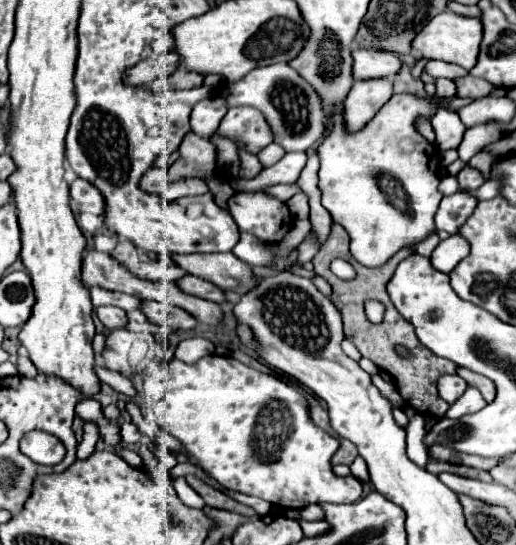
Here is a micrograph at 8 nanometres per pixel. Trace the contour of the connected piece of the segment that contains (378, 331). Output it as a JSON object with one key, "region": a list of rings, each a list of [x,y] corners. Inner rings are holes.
{"region":[[[332,224],[330,236],[326,238],[324,246],[314,256],[312,264],[314,264],[314,272],[320,274],[332,286],[330,300],[340,310],[340,314],[342,314],[346,338],[360,350],[360,354],[364,358],[372,360],[380,370],[388,372],[394,378],[394,384],[396,384],[400,396],[406,400],[408,406],[412,406],[420,414],[436,414],[436,416],[442,416],[448,410],[448,404],[438,396],[436,380],[440,376],[444,376],[444,374],[456,374],[456,368],[458,366],[454,362],[450,362],[450,360],[444,360],[444,358],[434,356],[428,348],[424,348],[418,342],[418,338],[414,334],[414,328],[406,320],[402,320],[402,316],[396,312],[396,308],[392,306],[392,302],[390,302],[390,298],[386,294],[386,282],[394,274],[394,268],[398,266],[400,260],[404,260],[410,254],[412,254],[410,248],[402,248],[402,252],[396,252],[382,268],[366,268],[366,266],[362,266],[358,262],[352,262],[354,264],[354,270],[356,270],[356,278],[352,278],[352,280],[340,280],[338,276],[334,276],[330,272],[330,262],[334,258],[346,258],[346,260],[350,260],[348,234],[346,234],[346,230],[342,226]],[[366,300],[378,300],[378,302],[382,302],[386,306],[384,320],[380,324],[370,324],[370,320],[366,318],[366,312],[364,312],[364,302]],[[398,346],[408,348],[410,350],[410,358],[400,356],[396,352]]]}

